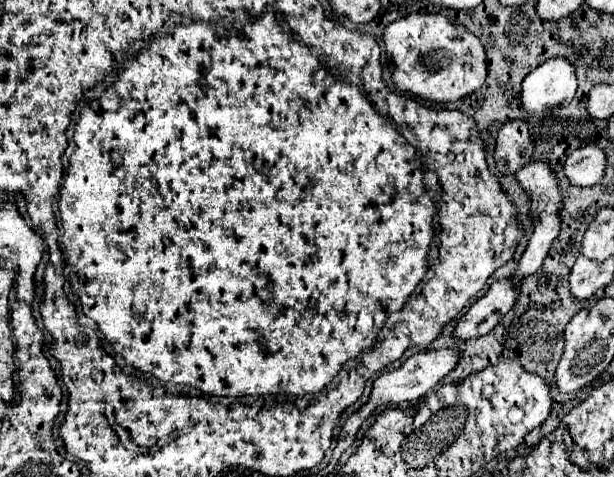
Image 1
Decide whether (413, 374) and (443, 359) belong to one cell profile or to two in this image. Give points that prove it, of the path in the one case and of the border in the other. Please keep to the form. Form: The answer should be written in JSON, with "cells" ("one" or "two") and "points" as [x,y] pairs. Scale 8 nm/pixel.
{"cells":"one","points":[[420,375]]}

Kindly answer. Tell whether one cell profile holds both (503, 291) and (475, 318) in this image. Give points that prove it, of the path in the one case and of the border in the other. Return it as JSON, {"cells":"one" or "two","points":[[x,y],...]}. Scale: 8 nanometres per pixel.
{"cells":"one","points":[[486,302]]}

